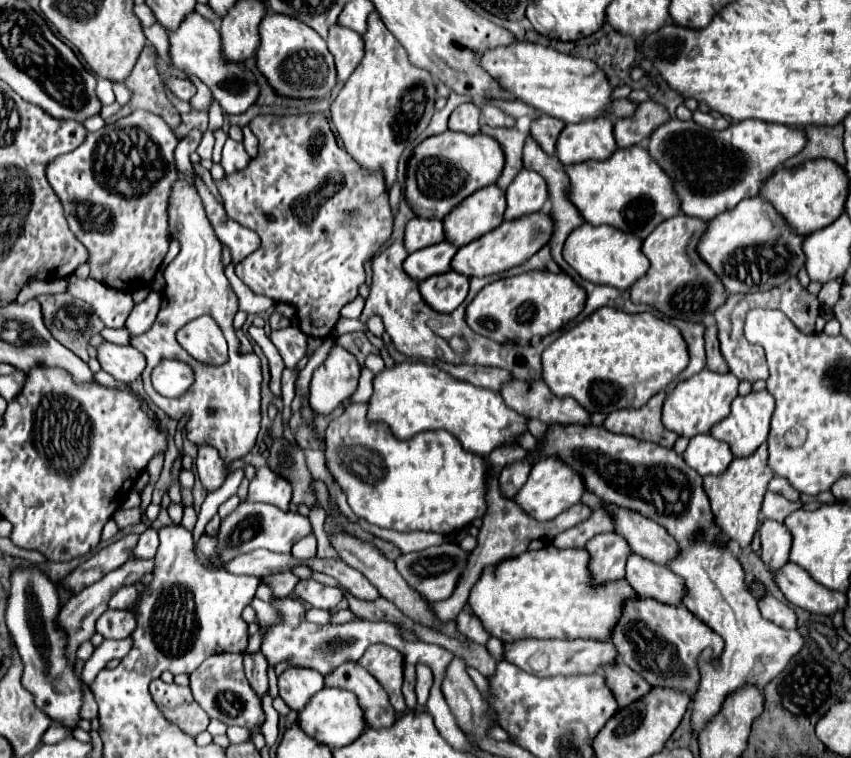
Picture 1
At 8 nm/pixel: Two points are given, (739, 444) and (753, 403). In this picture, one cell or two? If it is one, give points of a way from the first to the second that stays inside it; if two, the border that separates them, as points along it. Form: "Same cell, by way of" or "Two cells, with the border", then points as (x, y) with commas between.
Same cell, by way of (757, 435)

